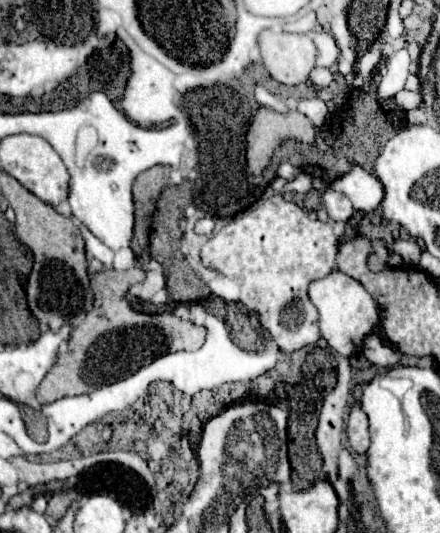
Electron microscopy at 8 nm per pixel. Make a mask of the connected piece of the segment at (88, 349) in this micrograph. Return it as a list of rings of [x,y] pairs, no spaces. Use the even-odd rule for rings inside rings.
[[[142,268],[130,270],[100,270],[90,274],[90,284],[94,286],[94,308],[86,314],[86,318],[74,326],[68,350],[60,356],[60,360],[50,368],[36,390],[36,398],[40,404],[50,404],[64,396],[88,394],[100,386],[112,384],[116,380],[128,378],[138,368],[150,364],[154,358],[176,352],[176,350],[198,350],[204,342],[204,330],[184,320],[184,336],[182,336],[182,320],[170,312],[162,316],[148,316],[130,308],[126,300],[126,292],[132,284],[144,280]]]

